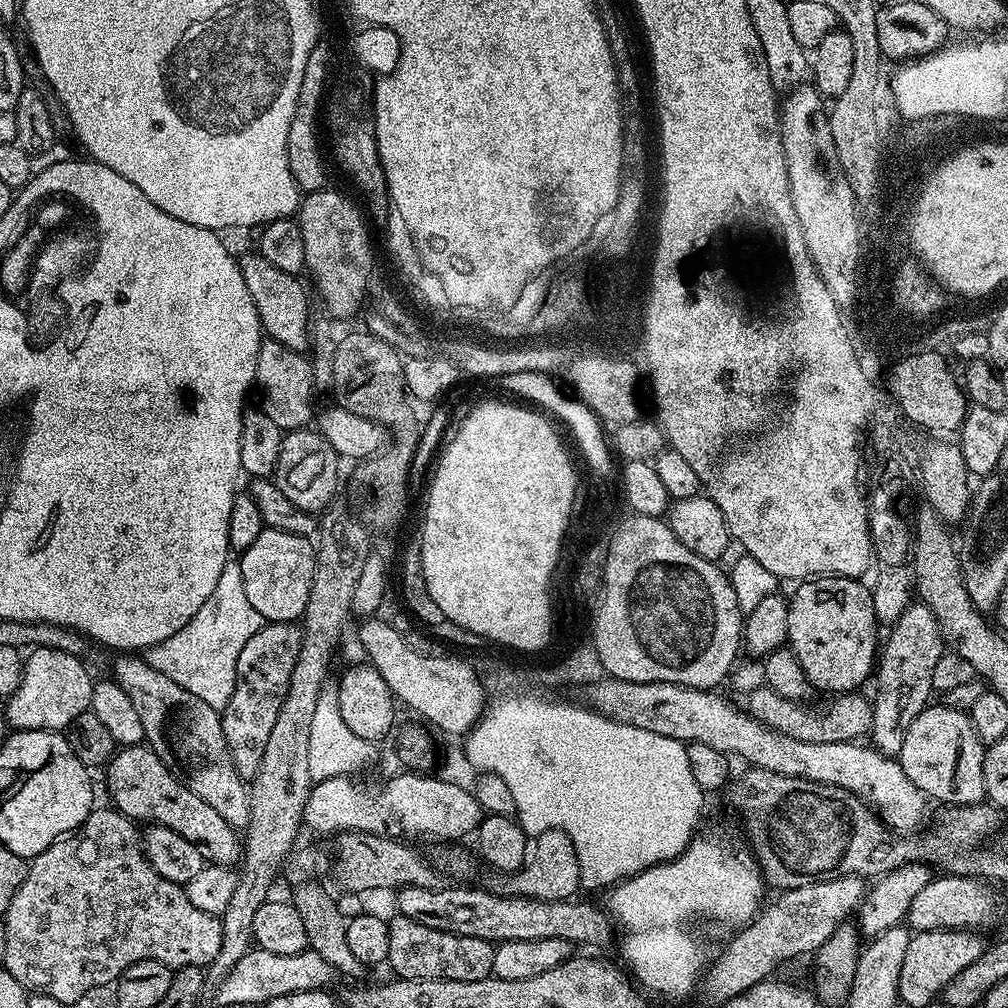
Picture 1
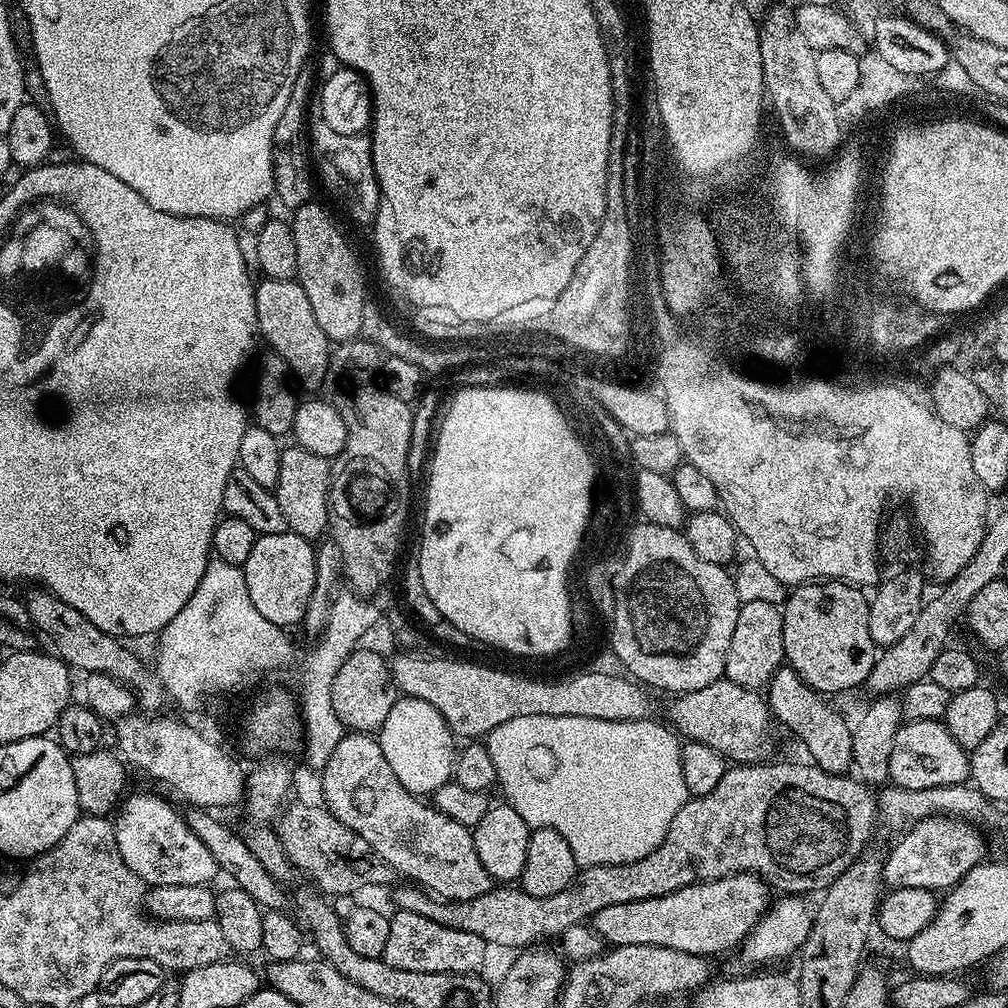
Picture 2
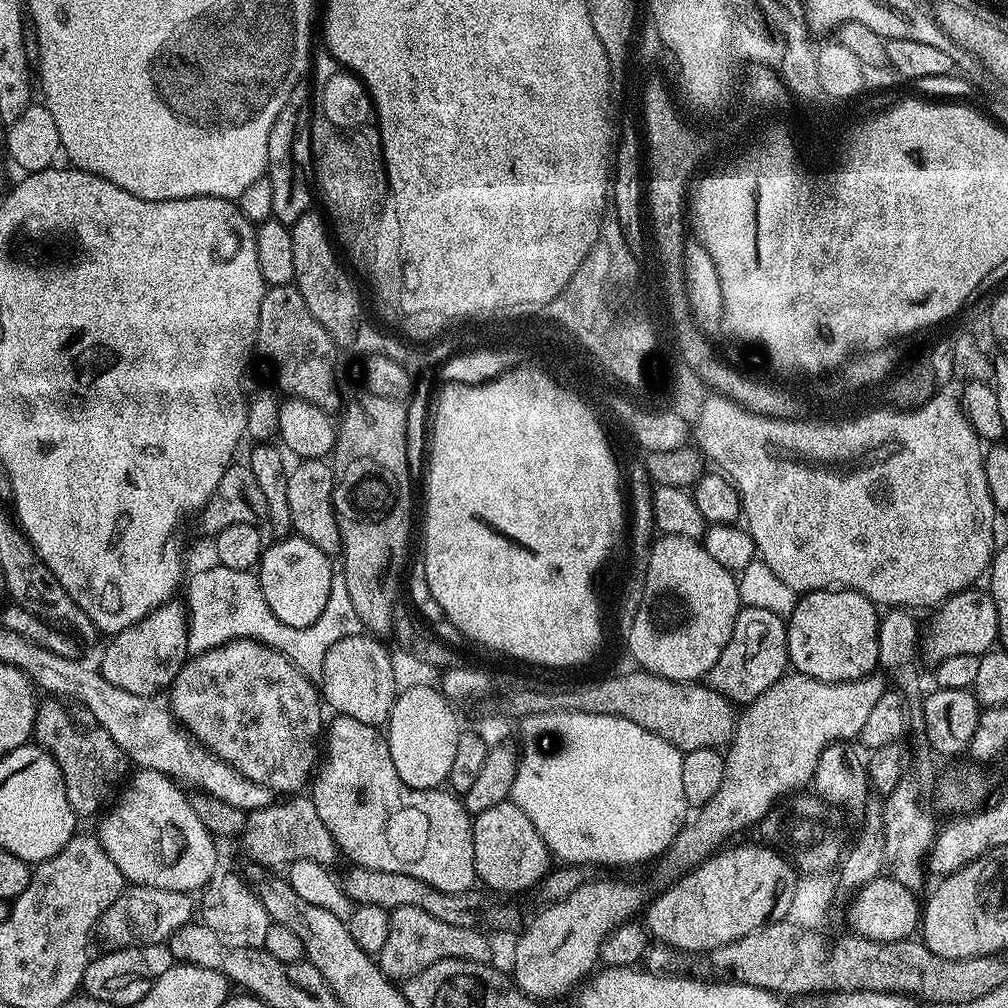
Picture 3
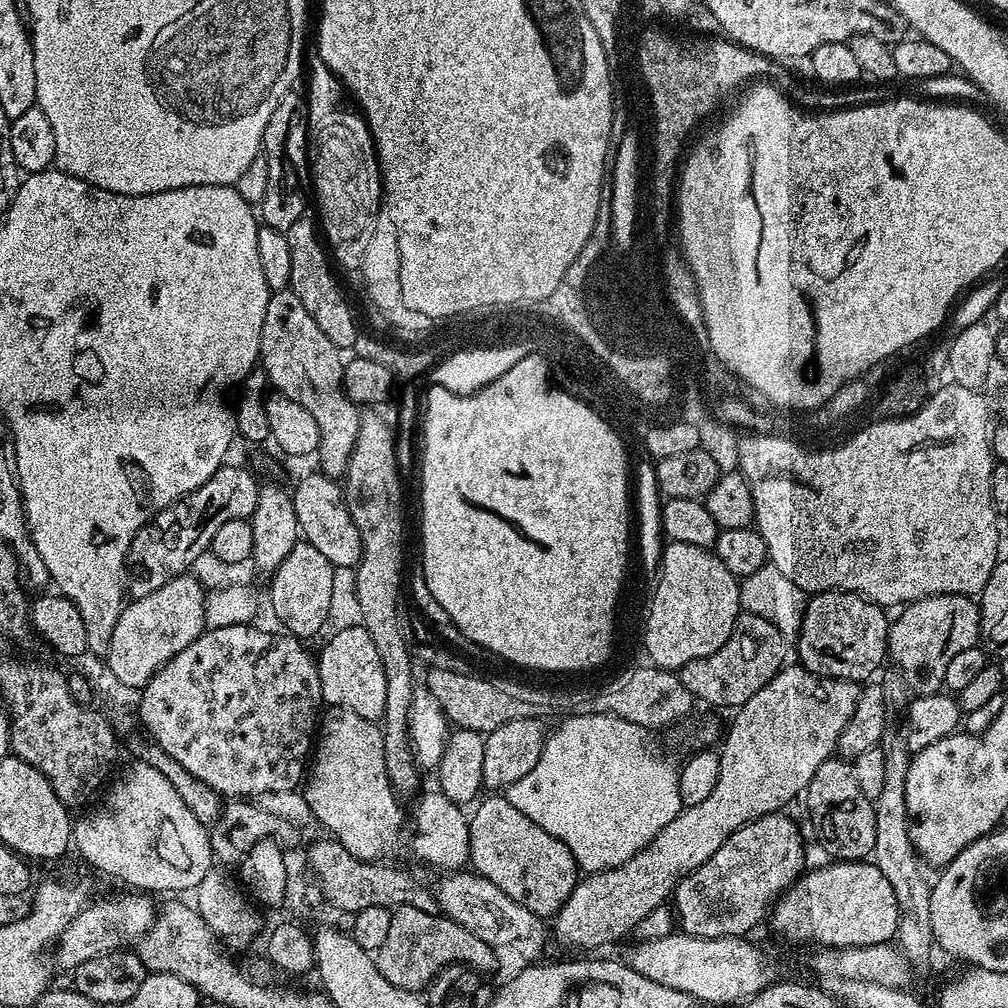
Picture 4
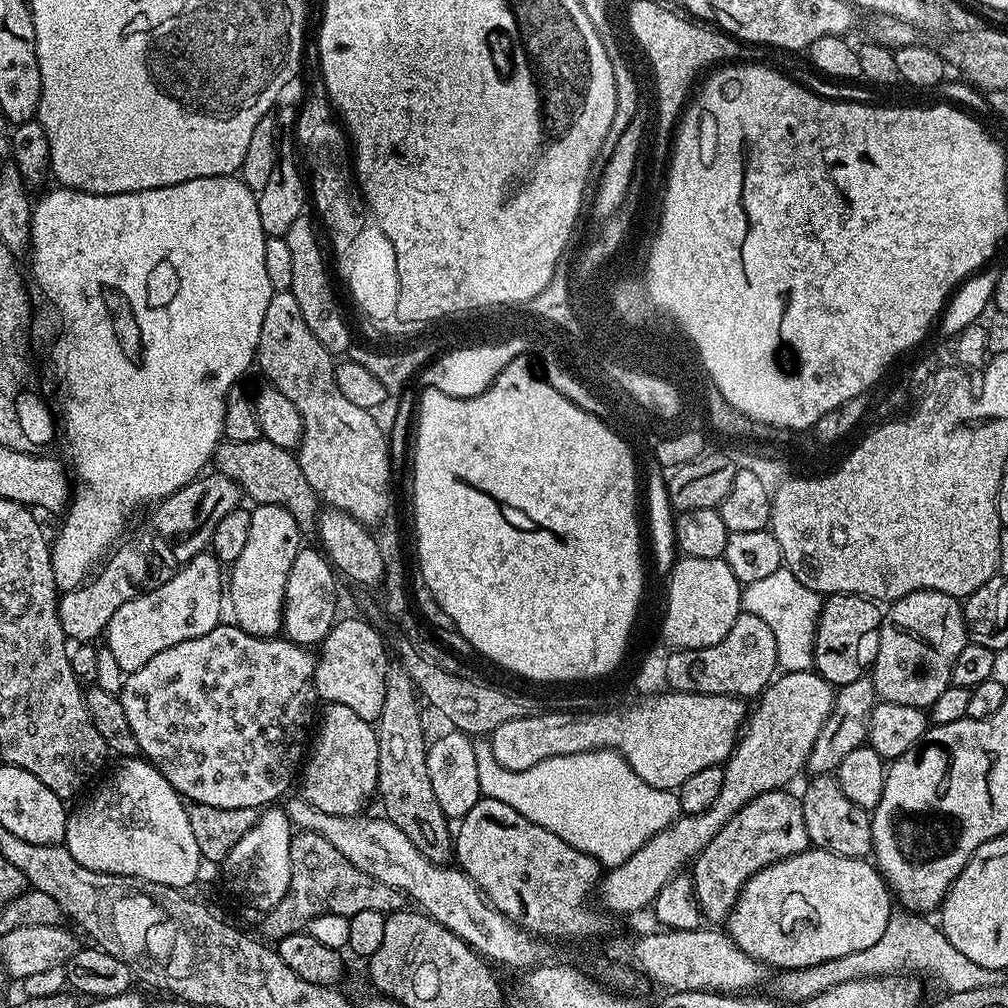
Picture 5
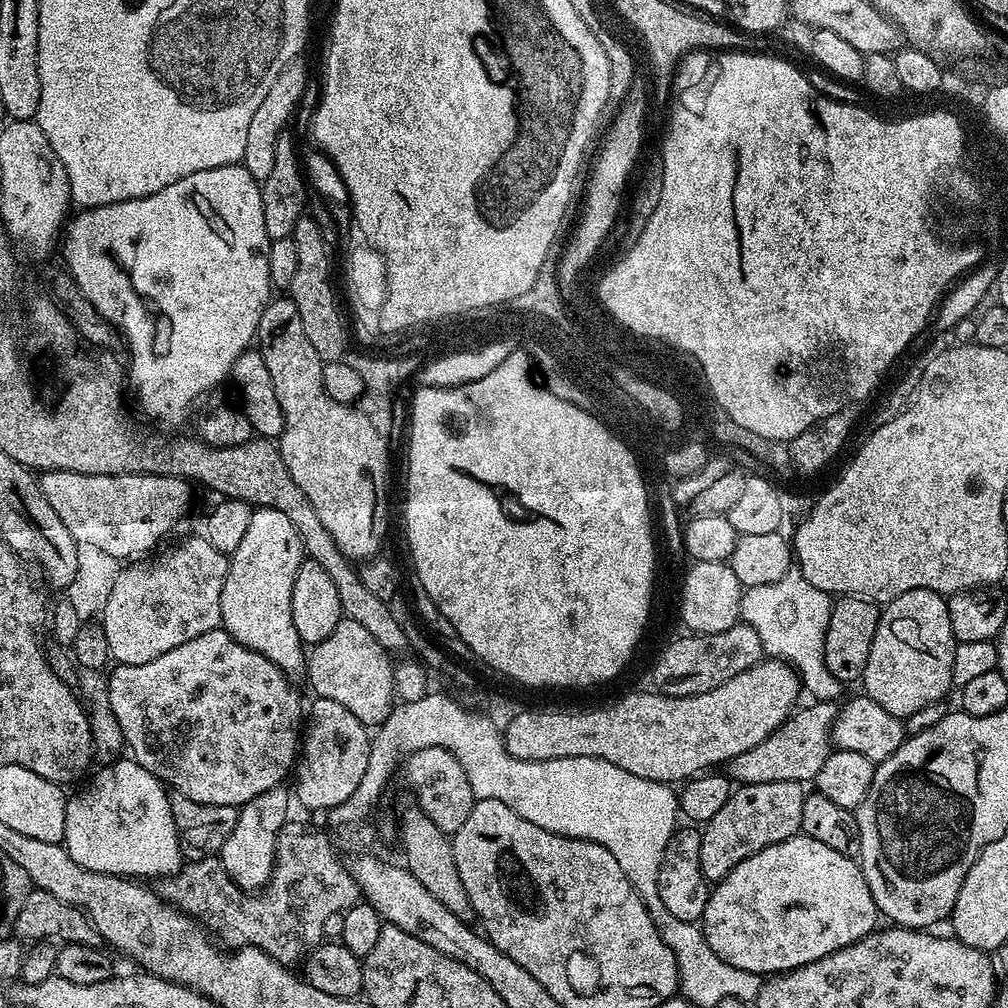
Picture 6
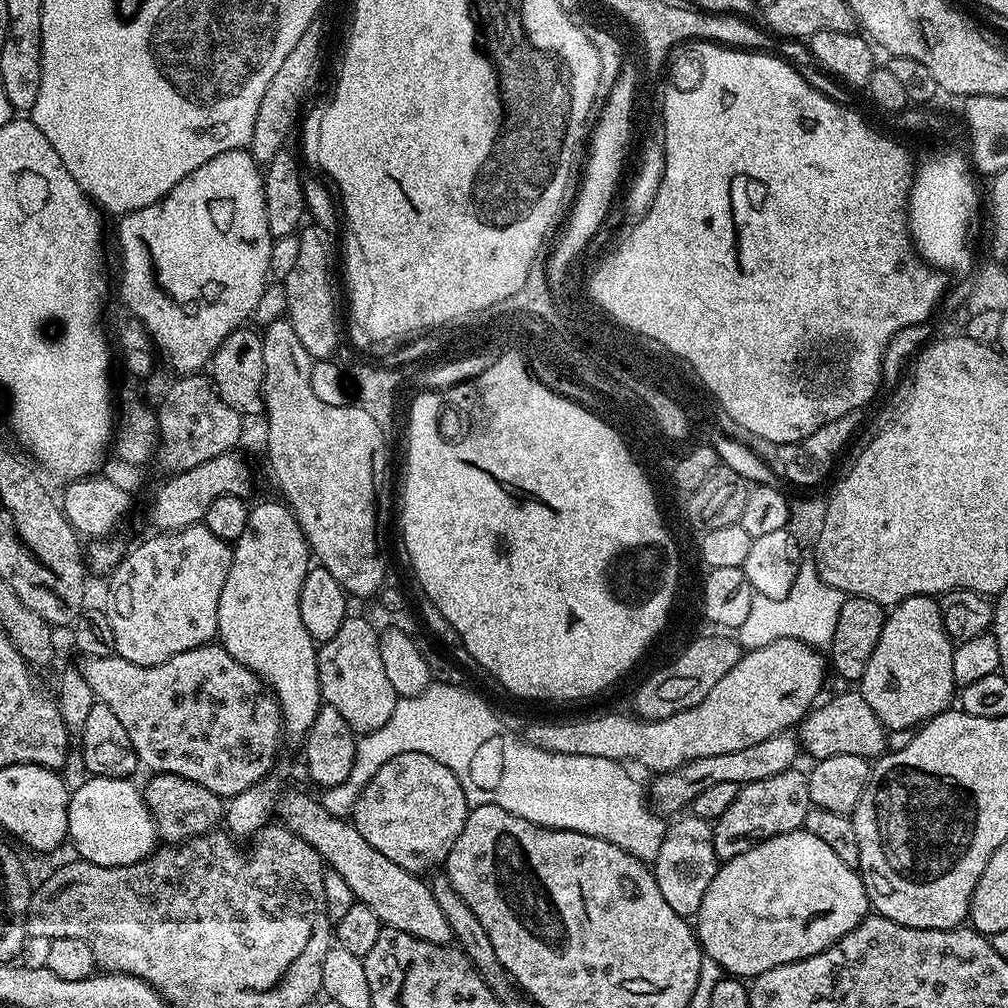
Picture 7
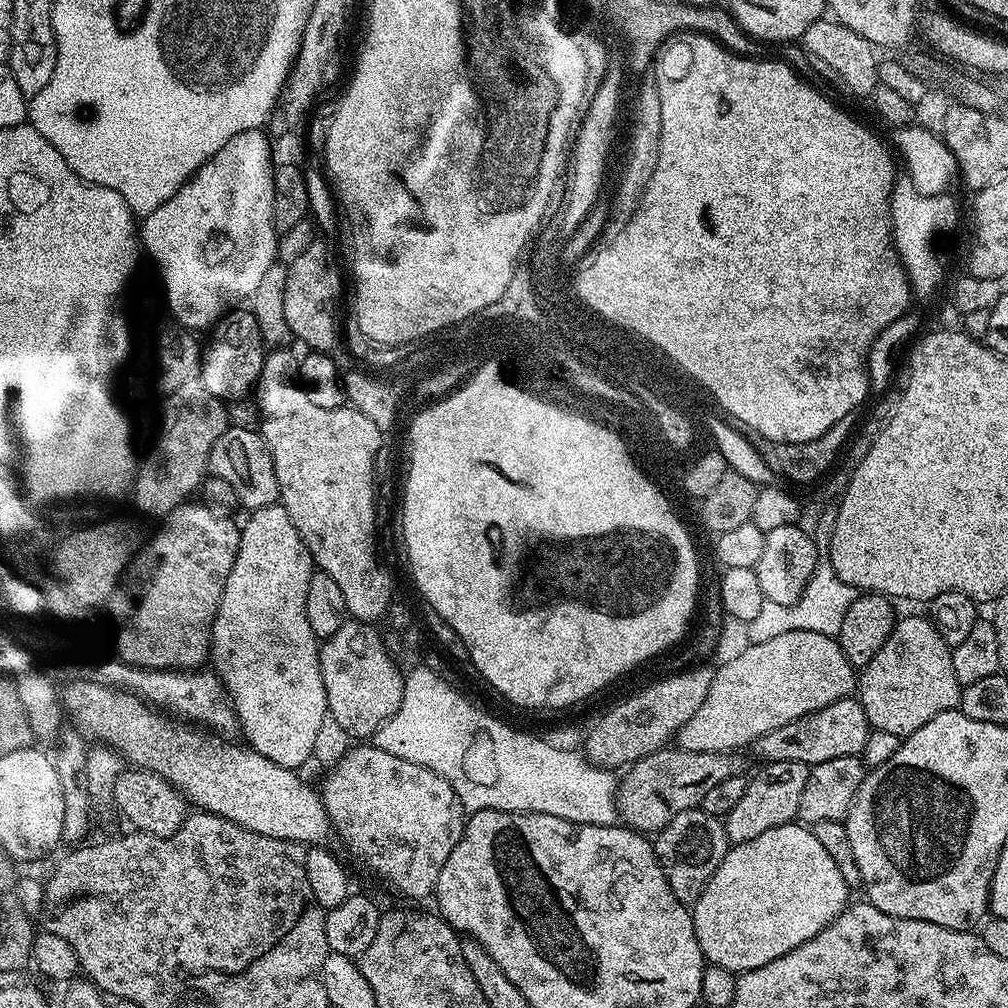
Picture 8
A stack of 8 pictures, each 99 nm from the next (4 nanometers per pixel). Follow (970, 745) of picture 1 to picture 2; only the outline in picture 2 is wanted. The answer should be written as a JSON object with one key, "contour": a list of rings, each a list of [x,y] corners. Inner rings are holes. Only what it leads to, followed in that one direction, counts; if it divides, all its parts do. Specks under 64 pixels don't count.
{"contour":[[[912,720],[897,730],[893,753],[890,754],[889,774],[891,783],[905,792],[945,788],[951,784],[963,784],[969,779],[970,756],[966,749],[958,746],[958,742],[954,742],[943,722]]]}

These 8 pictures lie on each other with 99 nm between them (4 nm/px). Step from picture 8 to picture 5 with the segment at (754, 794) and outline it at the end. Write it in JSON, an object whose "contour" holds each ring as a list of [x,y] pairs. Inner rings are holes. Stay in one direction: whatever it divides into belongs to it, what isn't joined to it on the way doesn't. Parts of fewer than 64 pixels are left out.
{"contour":[[[787,789],[767,791],[752,799],[722,826],[722,830],[693,861],[690,875],[695,897],[698,898],[701,915],[709,923],[718,924],[727,919],[742,886],[758,870],[808,850],[810,845],[801,802],[791,792]]]}

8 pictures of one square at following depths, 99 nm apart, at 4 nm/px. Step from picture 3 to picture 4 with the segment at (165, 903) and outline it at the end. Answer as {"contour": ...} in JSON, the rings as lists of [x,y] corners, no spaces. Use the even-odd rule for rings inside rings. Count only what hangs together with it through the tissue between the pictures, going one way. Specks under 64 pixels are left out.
{"contour":[[[136,890],[130,896],[116,896],[98,904],[89,903],[80,909],[80,913],[70,922],[59,940],[54,945],[56,960],[67,970],[75,970],[82,962],[90,962],[90,958],[105,956],[111,952],[127,949],[130,944],[143,940],[145,934],[156,921],[158,910],[152,906],[149,897]]]}

